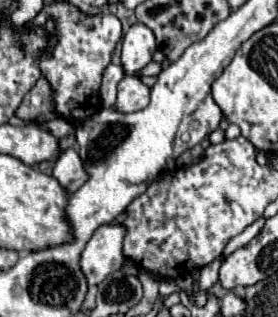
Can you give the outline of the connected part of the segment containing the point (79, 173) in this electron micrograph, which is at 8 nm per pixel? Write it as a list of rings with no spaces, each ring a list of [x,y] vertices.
[[[70,147],[70,149],[60,153],[60,157],[58,157],[56,165],[54,165],[54,173],[52,175],[70,193],[80,189],[88,181],[88,173],[86,173],[86,169],[82,165],[82,159],[80,159],[80,155],[78,155],[78,151],[74,147]]]

